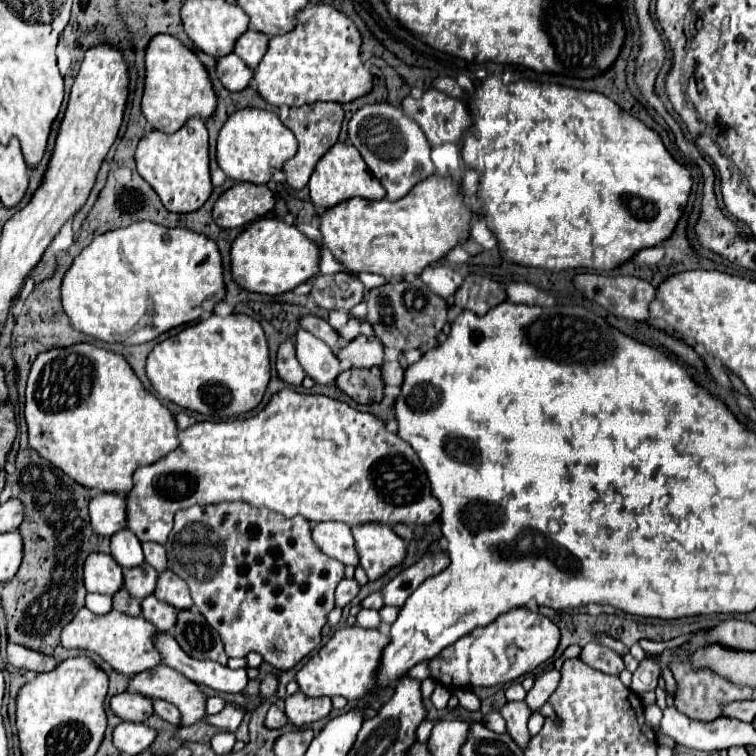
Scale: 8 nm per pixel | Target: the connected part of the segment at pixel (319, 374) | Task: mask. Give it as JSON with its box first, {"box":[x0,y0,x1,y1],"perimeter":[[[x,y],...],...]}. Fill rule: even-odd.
{"box":[296,329,340,383],"perimeter":[[[304,329],[296,331],[296,359],[306,375],[316,383],[332,383],[340,373],[338,359],[332,349]]]}

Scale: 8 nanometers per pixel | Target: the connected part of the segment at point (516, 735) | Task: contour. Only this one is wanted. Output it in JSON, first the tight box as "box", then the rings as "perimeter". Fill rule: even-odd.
{"box":[498,701,532,747],"perimeter":[[[508,701],[498,711],[506,721],[508,735],[518,743],[518,747],[526,747],[526,743],[530,739],[526,723],[528,723],[528,717],[532,713],[530,707],[526,705],[526,701]]]}

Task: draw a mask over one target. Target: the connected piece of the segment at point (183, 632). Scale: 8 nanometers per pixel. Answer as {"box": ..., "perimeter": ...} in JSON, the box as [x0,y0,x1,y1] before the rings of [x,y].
{"box":[174,609,228,665],"perimeter":[[[198,609],[178,611],[174,639],[194,659],[210,659],[220,665],[226,665],[228,661],[220,635],[208,627],[204,615],[200,615]]]}

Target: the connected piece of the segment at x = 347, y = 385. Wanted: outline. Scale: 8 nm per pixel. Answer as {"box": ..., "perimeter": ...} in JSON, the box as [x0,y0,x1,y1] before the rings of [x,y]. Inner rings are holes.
{"box":[336,367,382,403],"perimeter":[[[378,367],[350,369],[350,371],[342,373],[336,379],[338,389],[350,395],[356,403],[376,403],[382,399],[382,379]]]}

